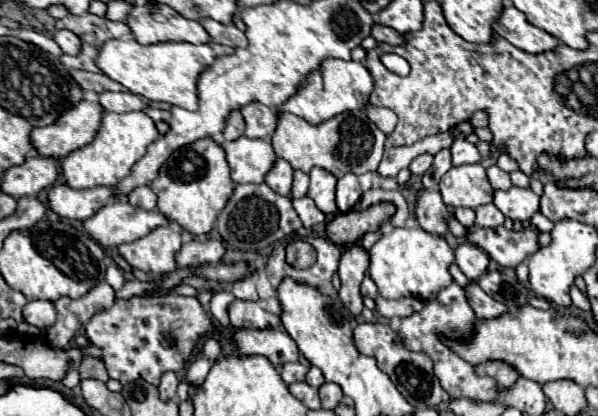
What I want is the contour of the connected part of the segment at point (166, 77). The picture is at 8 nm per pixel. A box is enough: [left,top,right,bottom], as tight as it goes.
[96,40,232,110]

